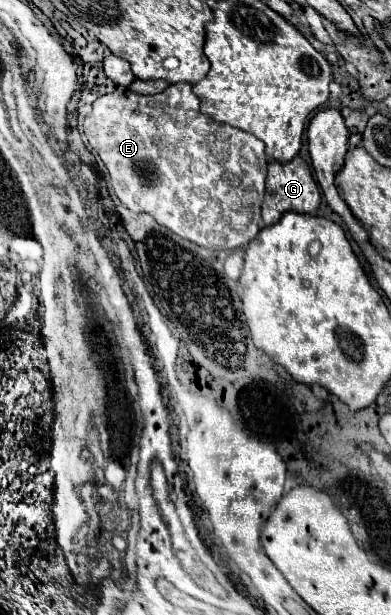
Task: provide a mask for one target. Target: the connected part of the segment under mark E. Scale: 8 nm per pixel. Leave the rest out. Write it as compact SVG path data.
M172 84L154 96L128 90L100 96L86 114L84 134L108 168L118 200L132 212L152 214L160 226L180 238L210 250L234 250L246 246L264 228L260 216L268 166L264 142L254 134L204 116L190 84Z

